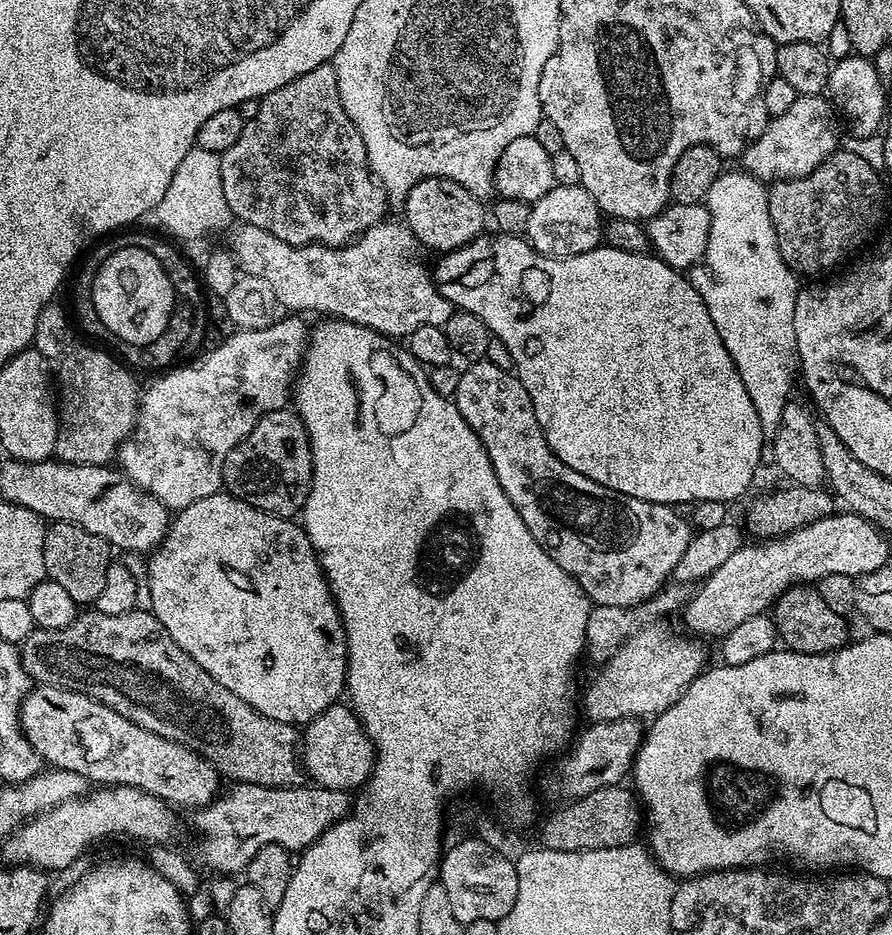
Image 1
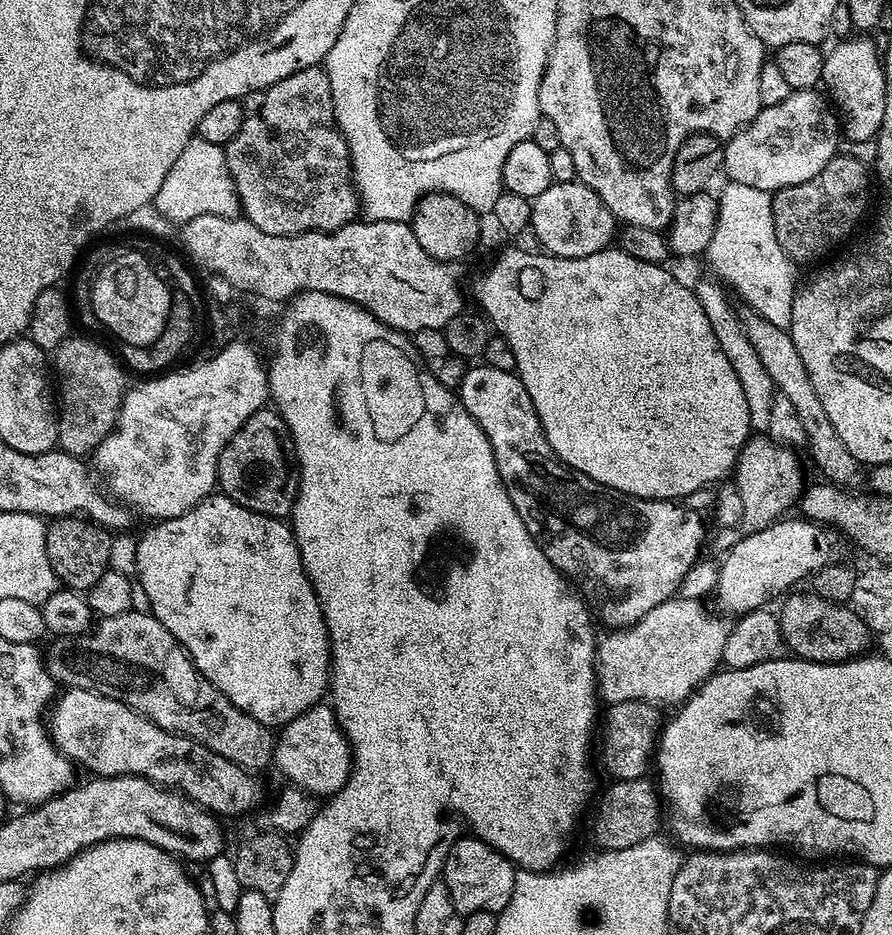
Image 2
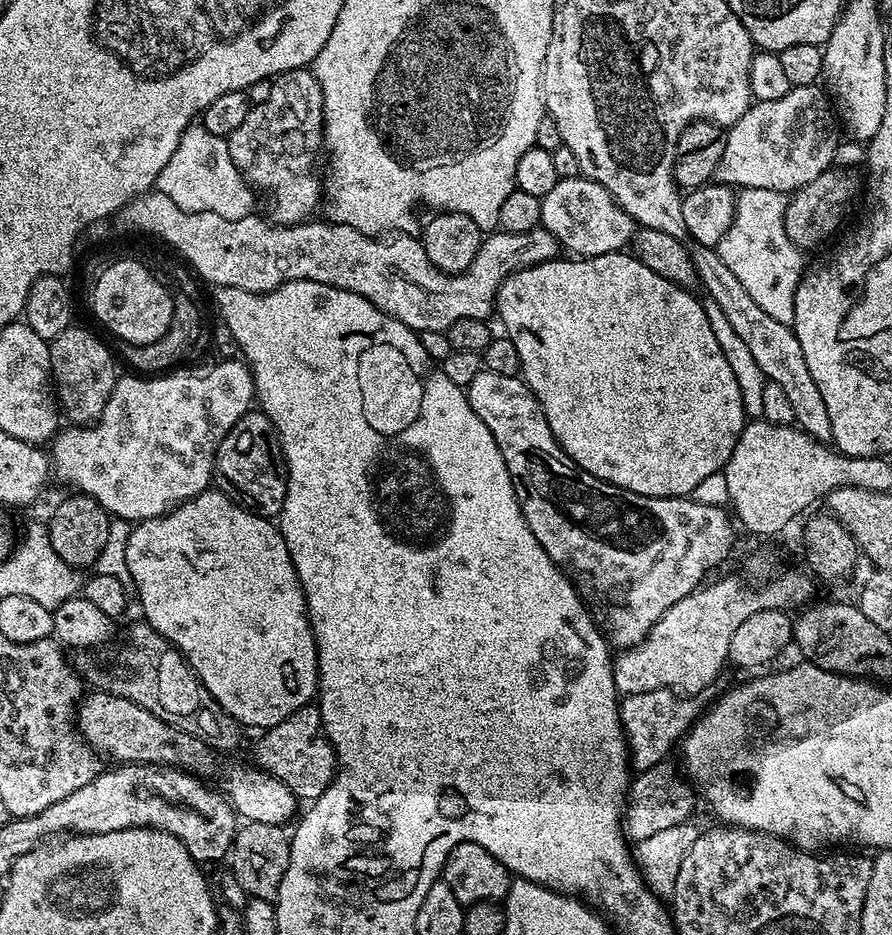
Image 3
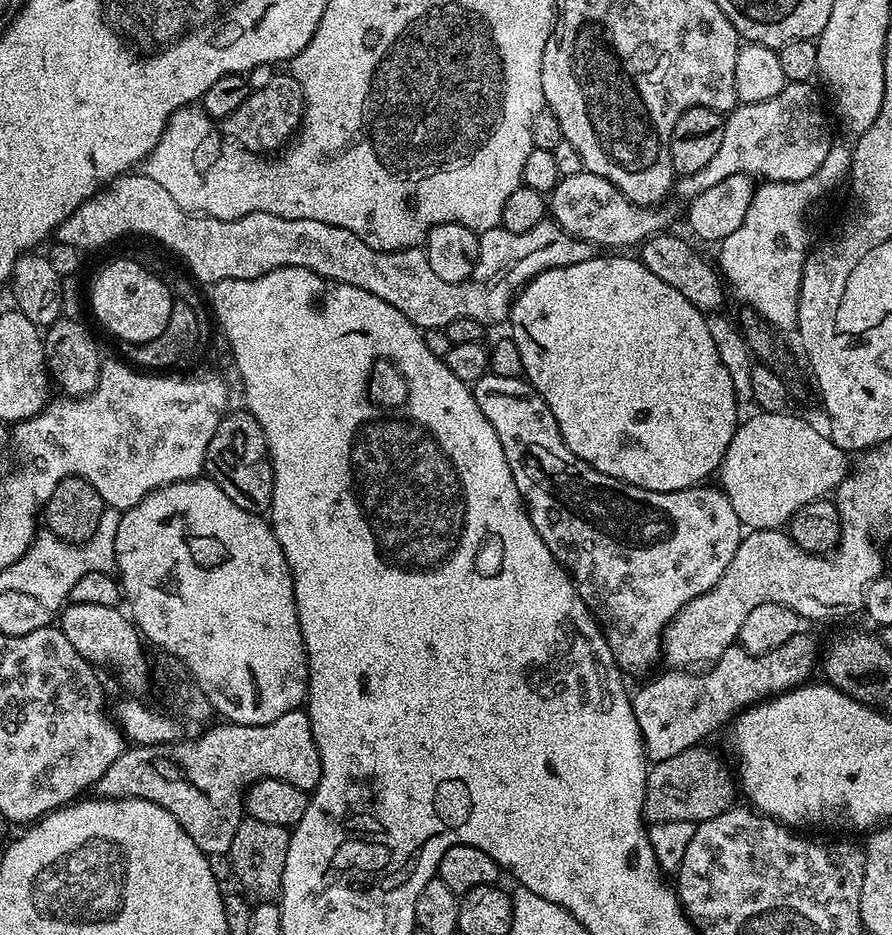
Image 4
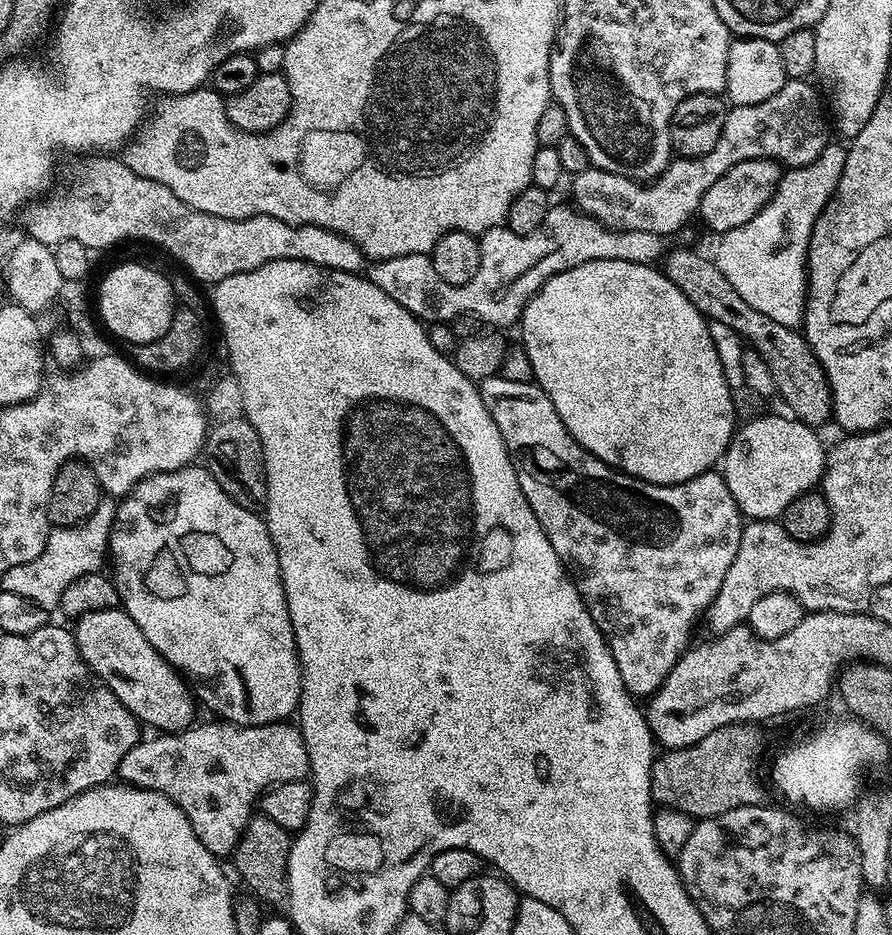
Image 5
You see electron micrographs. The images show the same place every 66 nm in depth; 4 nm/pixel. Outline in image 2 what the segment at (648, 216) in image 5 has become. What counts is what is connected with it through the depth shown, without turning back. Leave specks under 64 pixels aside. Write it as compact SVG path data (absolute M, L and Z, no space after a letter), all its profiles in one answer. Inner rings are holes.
M807 88L794 90L785 101L778 106L763 106L760 113L738 134L731 136L724 144L724 163L727 179L734 184L754 186L754 190L777 193L790 186L798 186L798 182L810 182L814 174L822 171L822 166L838 155L842 144L841 126L833 105L820 90ZM571 180L565 184L553 183L542 194L538 194L532 202L532 222L530 225L531 235L536 235L536 240L541 244L549 256L561 256L562 258L586 258L590 254L598 254L604 248L609 247L617 239L618 221L612 211L605 206L602 198L594 194L586 185Z

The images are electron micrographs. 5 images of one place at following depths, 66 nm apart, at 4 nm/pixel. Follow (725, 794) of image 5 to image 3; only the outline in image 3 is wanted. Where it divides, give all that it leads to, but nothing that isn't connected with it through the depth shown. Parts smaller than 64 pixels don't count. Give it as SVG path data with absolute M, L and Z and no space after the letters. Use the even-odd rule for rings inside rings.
M672 762L655 764L650 770L639 773L629 783L624 815L624 835L629 841L639 842L658 834L658 830L666 830L670 826L687 824L693 819L692 811L698 804L698 796L693 785L672 765Z

